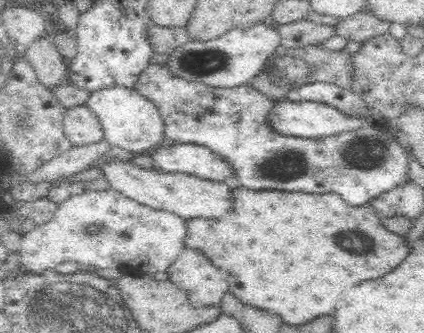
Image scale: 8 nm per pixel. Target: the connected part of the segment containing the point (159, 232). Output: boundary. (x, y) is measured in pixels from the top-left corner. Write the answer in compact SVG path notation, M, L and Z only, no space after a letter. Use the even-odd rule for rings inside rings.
M114 189L80 192L59 204L49 222L37 225L22 235L18 266L25 271L44 271L55 268L62 261L73 261L83 267L116 268L123 273L152 275L155 272L166 272L166 267L184 249L186 236L187 222L175 213L142 205ZM90 225L96 227L92 233Z

